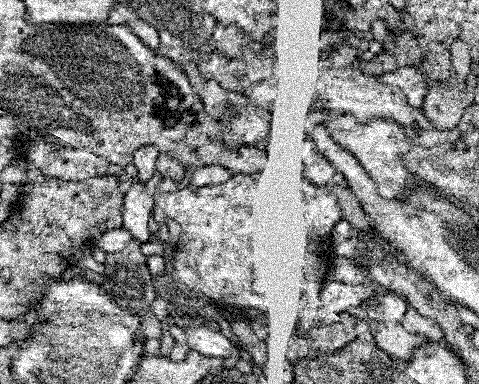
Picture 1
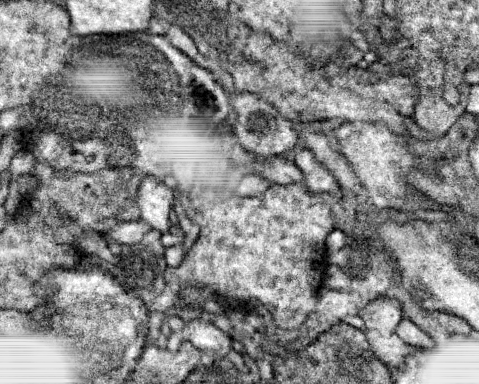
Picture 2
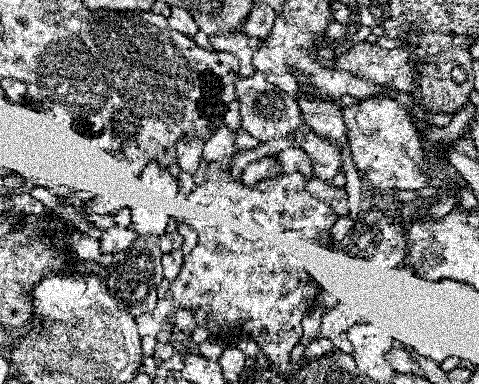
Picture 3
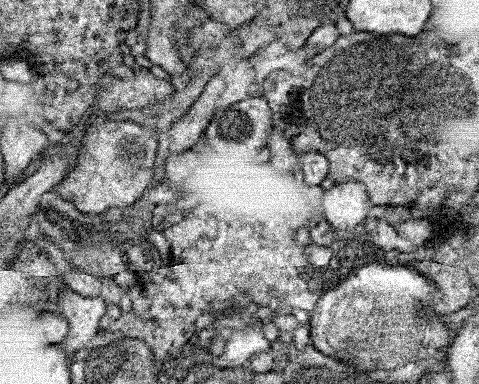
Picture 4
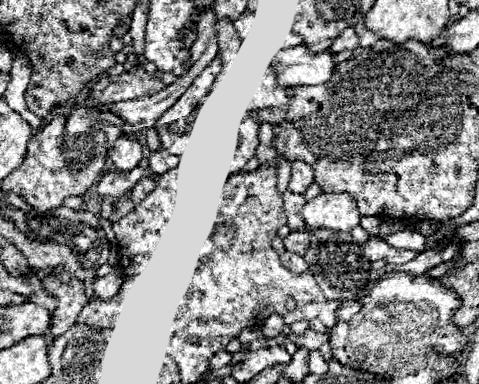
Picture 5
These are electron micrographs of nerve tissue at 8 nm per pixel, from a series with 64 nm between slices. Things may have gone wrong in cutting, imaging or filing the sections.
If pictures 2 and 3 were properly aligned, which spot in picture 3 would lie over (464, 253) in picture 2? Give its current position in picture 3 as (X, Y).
(474, 224)

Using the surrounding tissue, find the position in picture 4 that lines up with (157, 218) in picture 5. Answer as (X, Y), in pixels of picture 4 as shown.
(210, 227)

